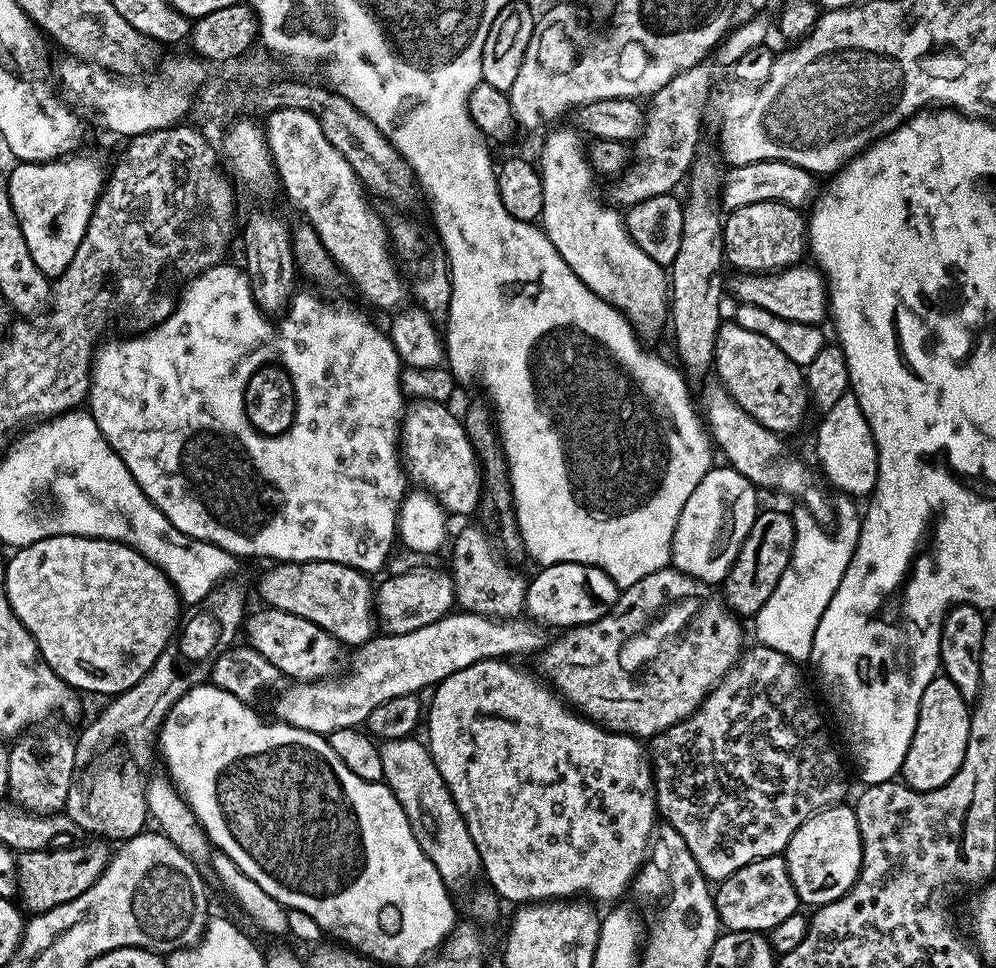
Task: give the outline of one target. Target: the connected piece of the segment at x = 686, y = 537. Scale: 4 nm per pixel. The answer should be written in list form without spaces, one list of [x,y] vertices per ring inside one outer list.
[[[731,466],[723,467],[709,468],[702,482],[694,486],[694,494],[690,494],[690,498],[686,498],[686,506],[682,506],[672,539],[671,567],[713,586],[728,577],[758,515],[757,485],[751,484]]]

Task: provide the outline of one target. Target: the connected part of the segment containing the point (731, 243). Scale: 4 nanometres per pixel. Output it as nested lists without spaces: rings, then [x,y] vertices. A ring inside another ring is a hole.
[[[767,200],[753,204],[741,203],[740,207],[731,209],[724,220],[724,251],[729,265],[734,264],[749,272],[779,272],[781,268],[789,268],[792,264],[799,264],[805,259],[809,251],[808,225],[806,216],[801,209],[792,208],[780,200]]]

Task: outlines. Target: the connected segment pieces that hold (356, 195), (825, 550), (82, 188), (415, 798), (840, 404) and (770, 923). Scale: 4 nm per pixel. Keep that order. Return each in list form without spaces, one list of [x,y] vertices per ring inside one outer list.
[[[274,110],[267,113],[264,133],[269,142],[276,142],[280,136],[280,148],[279,144],[273,147],[272,161],[276,164],[276,175],[282,190],[304,211],[304,216],[308,219],[305,220],[307,227],[316,231],[322,246],[336,261],[337,268],[345,277],[349,276],[353,286],[376,307],[399,309],[405,303],[404,280],[400,277],[399,266],[396,265],[397,257],[390,247],[389,225],[386,220],[384,224],[383,218],[372,209],[372,204],[368,201],[369,193],[354,174],[350,162],[346,162],[346,158],[342,158],[342,154],[338,154],[338,150],[330,146],[330,138],[322,134],[319,118],[306,110]]]
[[[844,501],[835,505],[840,529],[831,540],[827,536],[825,525],[817,523],[815,517],[804,514],[796,520],[796,541],[792,547],[792,561],[786,566],[774,594],[762,606],[762,610],[754,617],[756,623],[756,640],[767,648],[786,654],[788,659],[804,662],[812,655],[814,634],[818,630],[818,622],[830,606],[830,598],[838,590],[842,578],[852,561],[856,543],[860,537],[860,521],[858,508],[853,501]]]
[[[80,155],[43,162],[20,162],[15,165],[16,169],[8,172],[14,214],[22,226],[34,262],[49,278],[60,276],[70,266],[104,188],[103,162],[96,156]]]
[[[416,738],[386,740],[380,744],[384,763],[384,780],[398,802],[406,810],[410,826],[422,846],[422,850],[434,862],[442,882],[449,892],[464,892],[482,872],[480,851],[470,838],[470,830],[450,794],[448,784],[442,778],[427,743],[419,744]]]
[[[849,390],[819,418],[820,425],[816,428],[816,456],[820,459],[821,468],[819,471],[826,480],[828,475],[829,485],[841,484],[849,492],[845,492],[849,497],[871,497],[878,482],[878,450],[874,434],[870,430],[870,422],[866,422],[866,414],[862,414],[862,406],[858,406],[858,398]]]
[[[783,855],[767,856],[742,866],[742,870],[730,874],[730,878],[719,881],[714,899],[721,925],[730,932],[771,933],[772,929],[786,922],[786,918],[797,915],[801,907]]]

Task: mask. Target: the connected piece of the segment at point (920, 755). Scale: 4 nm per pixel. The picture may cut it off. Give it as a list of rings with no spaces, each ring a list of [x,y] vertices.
[[[943,674],[933,675],[930,686],[922,694],[920,717],[914,730],[914,738],[910,742],[910,750],[906,750],[906,758],[902,769],[903,783],[919,792],[938,790],[938,786],[946,786],[954,774],[962,766],[966,758],[966,746],[970,738],[970,704],[964,695],[954,686],[954,682]]]

